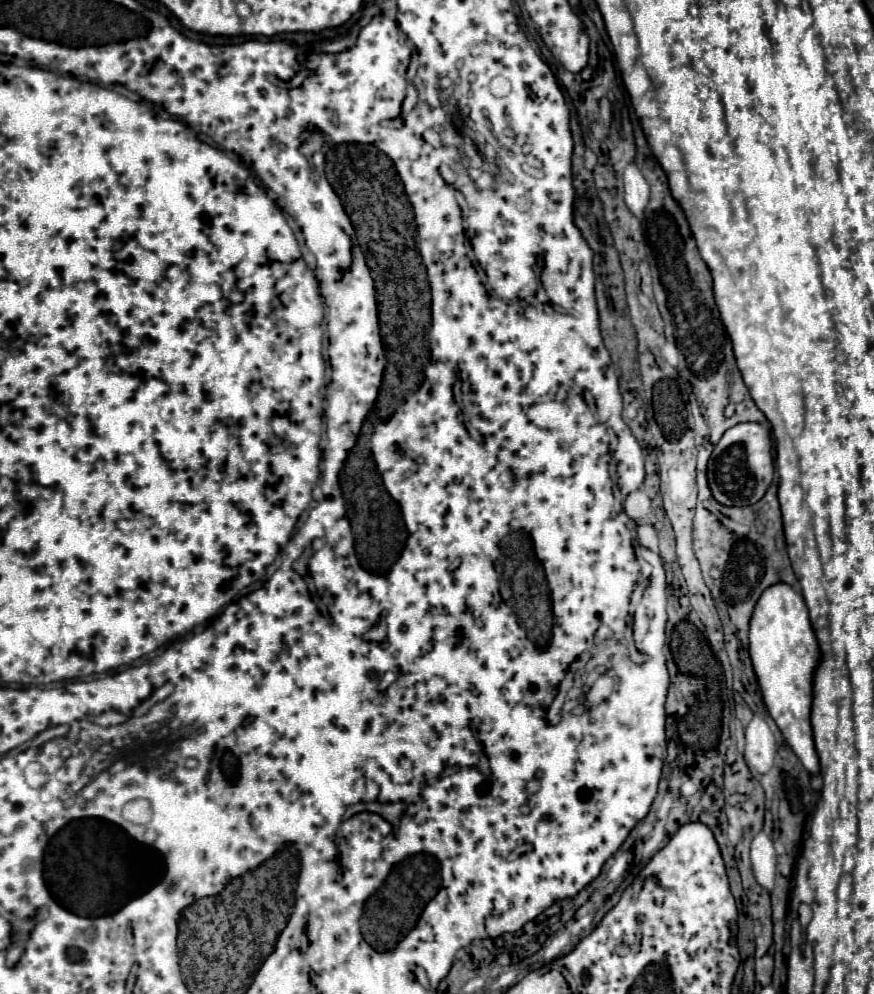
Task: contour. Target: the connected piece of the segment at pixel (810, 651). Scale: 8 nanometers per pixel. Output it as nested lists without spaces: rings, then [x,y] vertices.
[[[774,583],[760,593],[750,619],[750,659],[770,717],[802,765],[810,773],[818,773],[820,763],[812,743],[808,707],[812,707],[812,671],[820,661],[820,651],[808,619],[808,607],[796,587]]]

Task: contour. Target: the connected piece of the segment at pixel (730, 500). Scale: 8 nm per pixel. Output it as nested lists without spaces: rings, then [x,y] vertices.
[[[738,423],[716,443],[708,461],[708,485],[712,497],[726,507],[744,507],[760,501],[772,483],[774,455],[768,427],[760,423]]]

